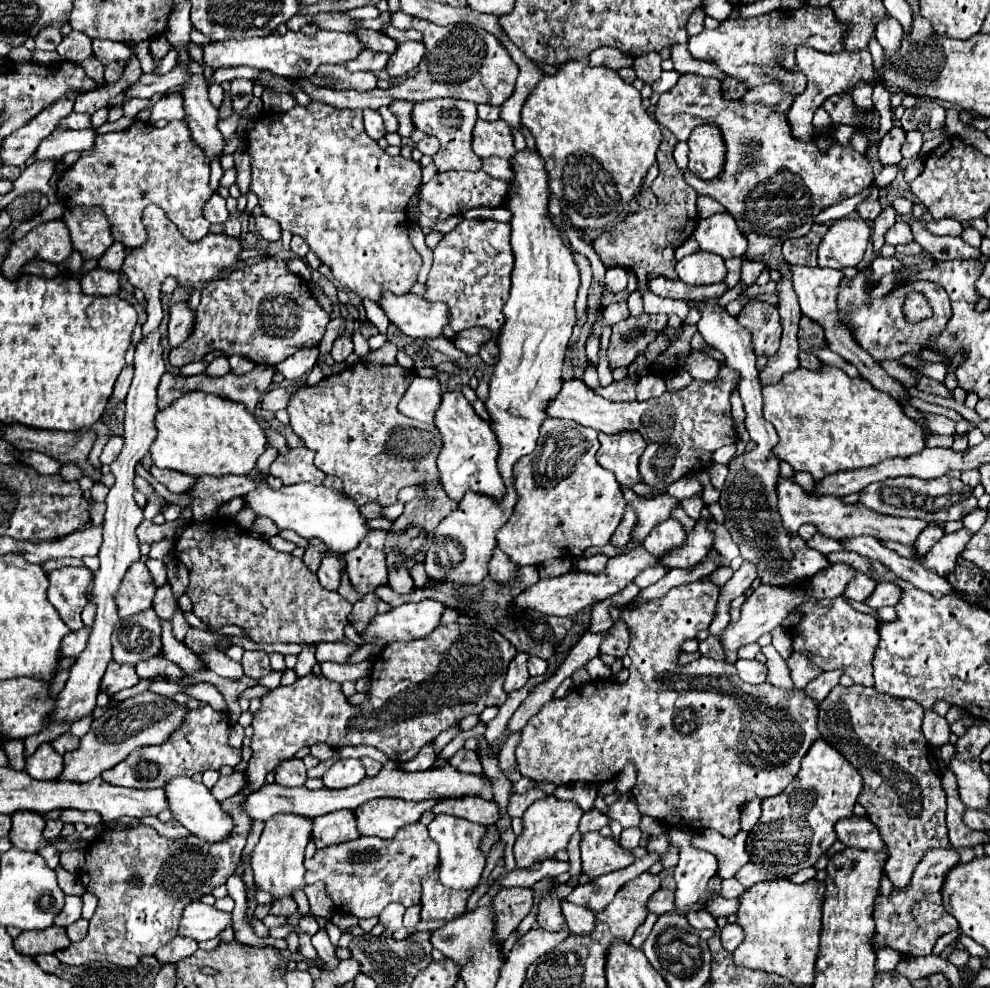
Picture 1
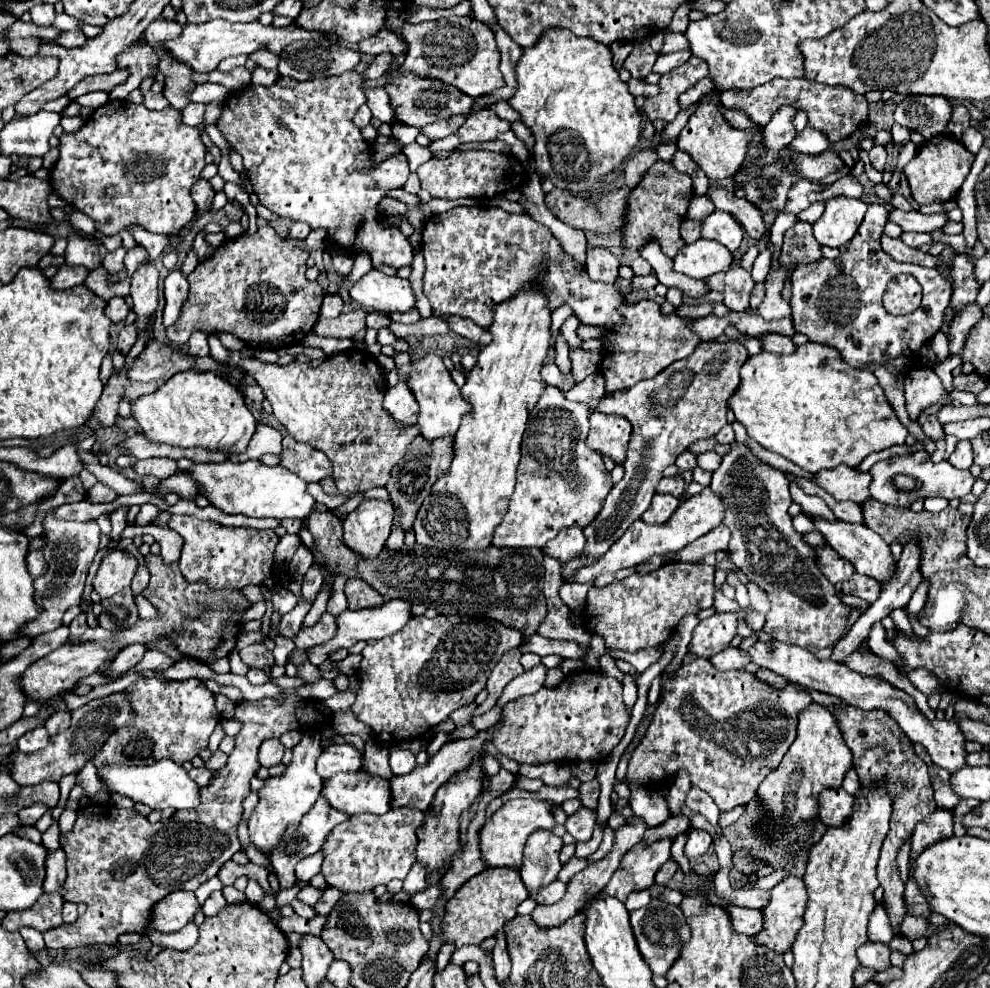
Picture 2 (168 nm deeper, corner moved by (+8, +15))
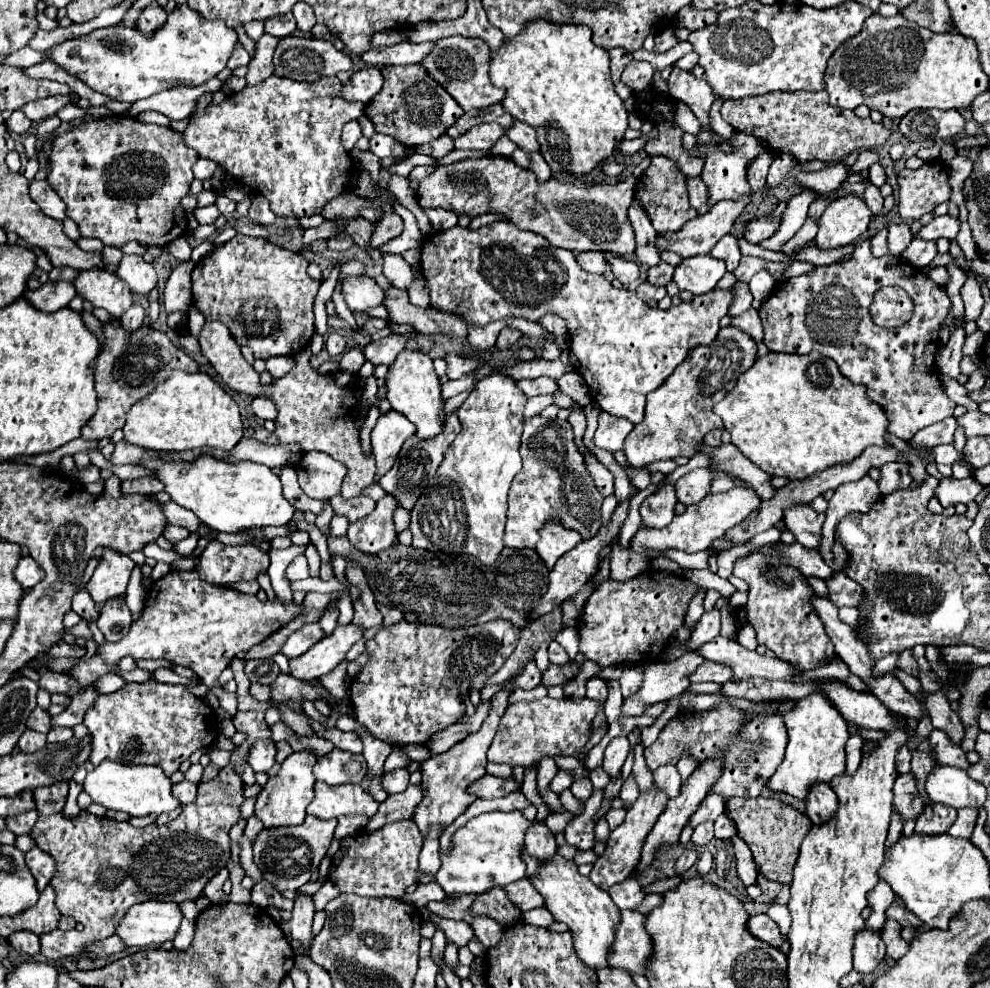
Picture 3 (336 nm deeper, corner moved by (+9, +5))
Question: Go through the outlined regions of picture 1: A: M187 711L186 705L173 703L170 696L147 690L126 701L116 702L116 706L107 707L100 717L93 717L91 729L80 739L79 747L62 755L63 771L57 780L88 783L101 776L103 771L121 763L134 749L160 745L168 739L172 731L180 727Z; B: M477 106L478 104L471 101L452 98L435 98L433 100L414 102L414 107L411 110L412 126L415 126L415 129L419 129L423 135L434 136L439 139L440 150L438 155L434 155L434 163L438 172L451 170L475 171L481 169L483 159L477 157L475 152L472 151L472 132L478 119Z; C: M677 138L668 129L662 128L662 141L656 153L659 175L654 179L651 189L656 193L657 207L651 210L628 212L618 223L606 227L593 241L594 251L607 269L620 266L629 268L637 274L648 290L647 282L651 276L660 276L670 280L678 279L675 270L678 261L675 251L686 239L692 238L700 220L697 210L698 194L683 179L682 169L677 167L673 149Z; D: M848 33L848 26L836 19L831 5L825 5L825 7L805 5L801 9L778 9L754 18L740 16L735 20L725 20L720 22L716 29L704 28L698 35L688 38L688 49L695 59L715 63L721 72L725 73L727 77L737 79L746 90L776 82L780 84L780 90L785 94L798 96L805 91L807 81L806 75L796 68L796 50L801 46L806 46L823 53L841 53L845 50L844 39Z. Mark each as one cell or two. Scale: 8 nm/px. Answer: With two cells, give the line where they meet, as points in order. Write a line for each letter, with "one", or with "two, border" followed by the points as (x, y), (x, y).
A: one
B: one
C: one
D: one

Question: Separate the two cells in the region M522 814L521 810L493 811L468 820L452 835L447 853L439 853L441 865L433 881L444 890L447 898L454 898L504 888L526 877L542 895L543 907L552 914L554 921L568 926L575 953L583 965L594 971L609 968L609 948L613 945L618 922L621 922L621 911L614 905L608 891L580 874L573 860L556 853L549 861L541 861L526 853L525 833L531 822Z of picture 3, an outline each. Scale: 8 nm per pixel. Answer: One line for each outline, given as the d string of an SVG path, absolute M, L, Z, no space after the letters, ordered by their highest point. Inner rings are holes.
M521 810L488 812L471 818L456 830L447 853L439 853L441 865L433 877L447 898L504 888L525 877L526 864L521 853L531 822L522 814Z
M522 849L521 857L526 864L525 877L530 880L538 894L542 895L543 907L552 914L554 921L568 926L575 953L583 961L583 965L594 971L609 968L609 948L613 945L618 922L621 922L621 911L614 905L608 891L593 884L589 877L582 876L575 862L560 854L556 853L549 861L541 861Z

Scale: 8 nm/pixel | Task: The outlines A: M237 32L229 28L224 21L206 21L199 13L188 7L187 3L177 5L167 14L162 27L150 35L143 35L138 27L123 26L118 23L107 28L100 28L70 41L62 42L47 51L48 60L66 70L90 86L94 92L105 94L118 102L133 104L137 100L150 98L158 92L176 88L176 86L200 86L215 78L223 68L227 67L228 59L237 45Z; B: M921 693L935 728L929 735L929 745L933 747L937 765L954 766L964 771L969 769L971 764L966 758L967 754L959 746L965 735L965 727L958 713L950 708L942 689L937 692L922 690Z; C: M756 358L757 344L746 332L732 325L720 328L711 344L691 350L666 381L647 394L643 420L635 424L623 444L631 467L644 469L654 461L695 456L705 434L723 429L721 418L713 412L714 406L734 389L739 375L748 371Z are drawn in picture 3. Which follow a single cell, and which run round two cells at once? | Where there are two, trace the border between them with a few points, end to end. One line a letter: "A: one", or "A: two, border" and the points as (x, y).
A: one
B: two, border (935, 729), (941, 729), (958, 745)
C: one

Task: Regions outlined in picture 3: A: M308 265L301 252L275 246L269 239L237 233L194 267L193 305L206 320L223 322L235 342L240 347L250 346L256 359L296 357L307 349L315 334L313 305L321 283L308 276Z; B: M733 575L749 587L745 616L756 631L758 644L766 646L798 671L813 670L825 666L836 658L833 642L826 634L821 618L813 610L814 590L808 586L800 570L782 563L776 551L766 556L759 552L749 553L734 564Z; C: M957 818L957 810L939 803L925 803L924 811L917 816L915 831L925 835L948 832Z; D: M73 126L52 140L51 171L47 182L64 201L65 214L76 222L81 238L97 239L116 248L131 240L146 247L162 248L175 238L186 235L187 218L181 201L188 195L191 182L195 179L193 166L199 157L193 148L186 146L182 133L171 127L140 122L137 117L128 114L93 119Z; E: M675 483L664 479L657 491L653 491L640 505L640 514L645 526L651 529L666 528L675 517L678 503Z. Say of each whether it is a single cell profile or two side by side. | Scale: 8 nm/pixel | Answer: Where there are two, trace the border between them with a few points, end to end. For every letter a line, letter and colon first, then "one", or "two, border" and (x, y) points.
A: one
B: one
C: one
D: one
E: one

